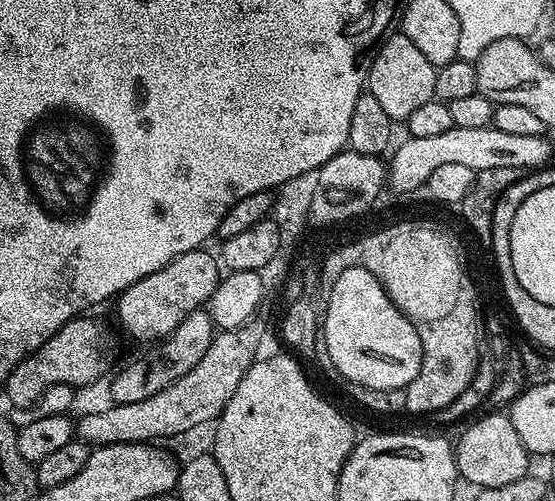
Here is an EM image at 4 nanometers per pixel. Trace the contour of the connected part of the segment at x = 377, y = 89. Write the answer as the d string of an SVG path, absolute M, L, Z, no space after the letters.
M393 32L382 42L379 52L373 55L373 63L369 66L367 92L379 100L379 104L394 120L408 120L411 112L417 111L422 104L434 101L435 76L437 67L407 40L400 32Z

